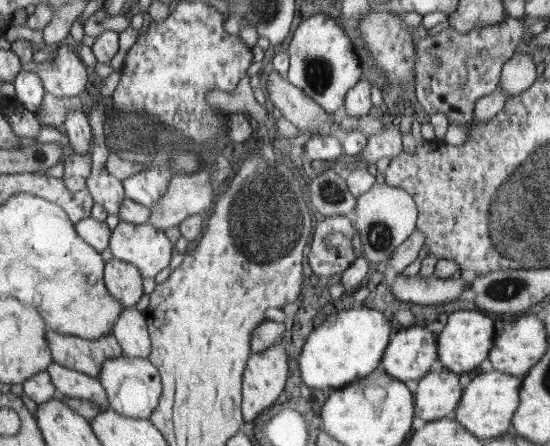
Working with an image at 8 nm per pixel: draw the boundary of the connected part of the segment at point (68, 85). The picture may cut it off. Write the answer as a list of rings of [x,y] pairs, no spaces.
[[[66,45],[59,46],[53,56],[43,63],[22,64],[21,71],[37,73],[44,82],[46,92],[59,98],[81,94],[89,82],[85,64]]]

